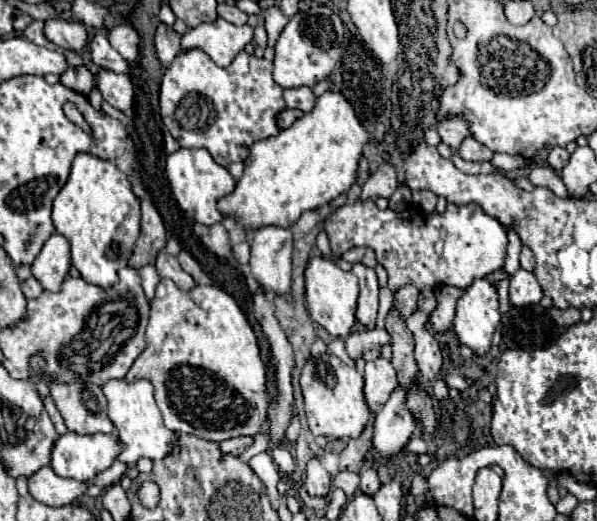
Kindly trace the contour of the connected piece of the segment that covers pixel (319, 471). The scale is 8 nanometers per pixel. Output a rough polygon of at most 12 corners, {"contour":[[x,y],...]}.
{"contour":[[310,460],[304,488],[310,496],[328,496],[330,474]]}

